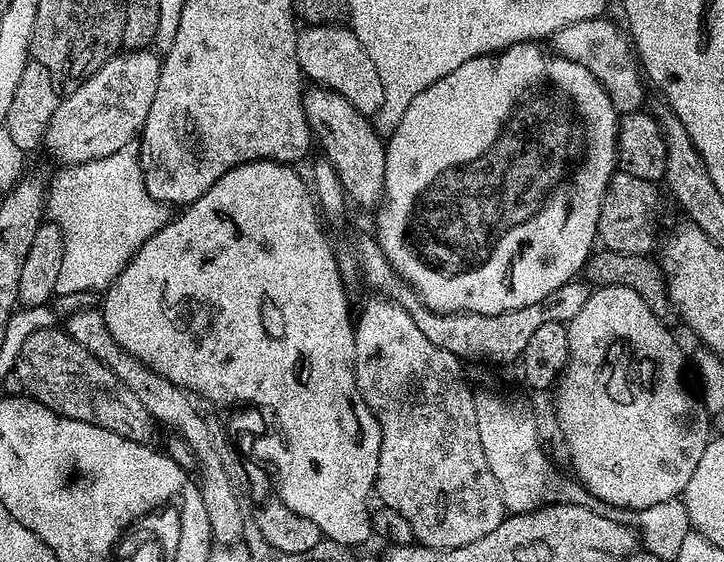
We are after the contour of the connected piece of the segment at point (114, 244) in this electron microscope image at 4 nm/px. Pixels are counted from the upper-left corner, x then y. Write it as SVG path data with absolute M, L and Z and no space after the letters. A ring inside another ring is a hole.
M136 142L122 146L122 150L118 150L118 154L110 154L110 158L98 158L94 162L64 166L59 170L61 172L53 178L52 184L50 180L51 195L46 200L51 219L64 235L62 270L58 273L56 296L72 296L75 292L103 293L118 278L132 255L168 224L169 205L159 204L146 190L140 169L140 145ZM52 192L56 196L68 196L64 200L65 208L60 208L60 200L52 196Z

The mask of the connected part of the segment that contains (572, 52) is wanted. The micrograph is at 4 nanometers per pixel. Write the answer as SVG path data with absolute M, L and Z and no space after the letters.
M608 18L574 22L574 26L562 26L562 30L551 37L550 44L557 56L565 56L570 62L578 62L594 78L598 78L598 82L610 94L617 113L638 112L645 107L646 80L633 45L621 25L619 28L618 25L611 24Z

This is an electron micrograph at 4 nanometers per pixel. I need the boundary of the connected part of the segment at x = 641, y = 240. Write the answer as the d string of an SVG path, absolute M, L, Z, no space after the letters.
M622 170L613 172L606 186L606 194L602 198L596 231L599 243L605 249L642 256L647 256L653 251L652 235L656 232L656 203L660 200L656 188L657 185L651 180L634 178L634 174L626 174Z

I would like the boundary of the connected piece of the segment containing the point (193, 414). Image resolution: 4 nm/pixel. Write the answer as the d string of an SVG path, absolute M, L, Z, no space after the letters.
M99 307L88 308L85 312L72 312L68 321L62 324L63 331L68 333L82 350L90 350L98 362L102 362L114 375L118 382L123 382L128 389L138 397L138 402L146 406L148 413L157 423L164 423L173 428L179 439L185 440L190 450L196 456L196 464L200 468L198 483L202 494L202 506L206 506L206 518L210 518L212 539L217 545L231 546L241 543L242 534L241 510L238 501L234 498L230 478L226 478L226 466L222 466L222 458L218 458L218 450L212 445L212 435L207 419L196 409L197 401L181 385L162 378L162 374L151 372L147 366L134 354L122 350L118 342L114 342L114 334L110 334L110 326L106 326L106 318Z

